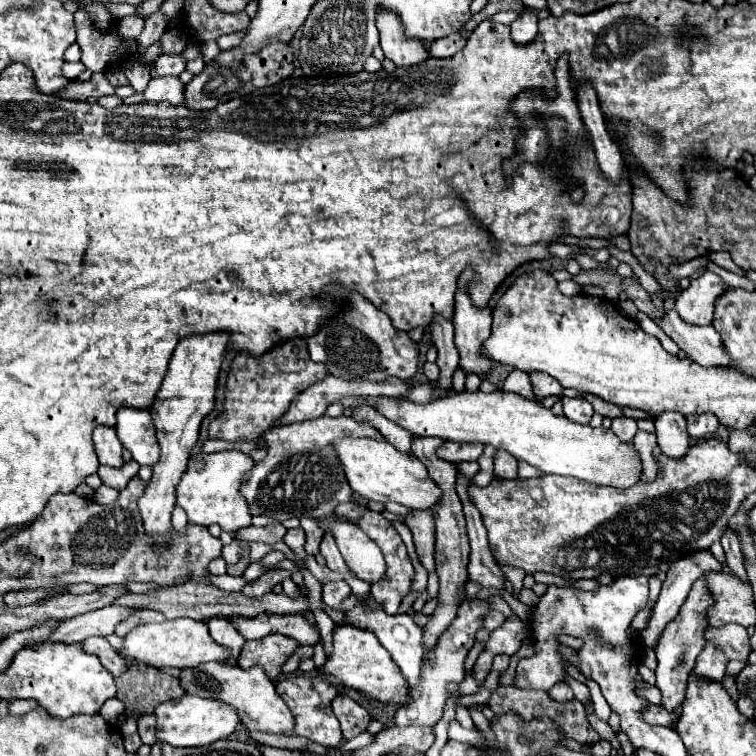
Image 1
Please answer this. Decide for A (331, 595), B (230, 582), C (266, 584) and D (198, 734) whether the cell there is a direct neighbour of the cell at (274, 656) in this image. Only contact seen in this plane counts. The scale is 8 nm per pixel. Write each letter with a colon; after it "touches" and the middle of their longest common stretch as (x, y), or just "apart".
A: apart
B: apart
C: apart
D: apart

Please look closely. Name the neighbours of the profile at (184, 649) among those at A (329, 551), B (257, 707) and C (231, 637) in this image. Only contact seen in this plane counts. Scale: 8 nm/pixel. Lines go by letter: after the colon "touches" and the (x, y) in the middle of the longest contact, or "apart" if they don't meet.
A: apart
B: touches (203, 662)
C: touches (216, 641)

